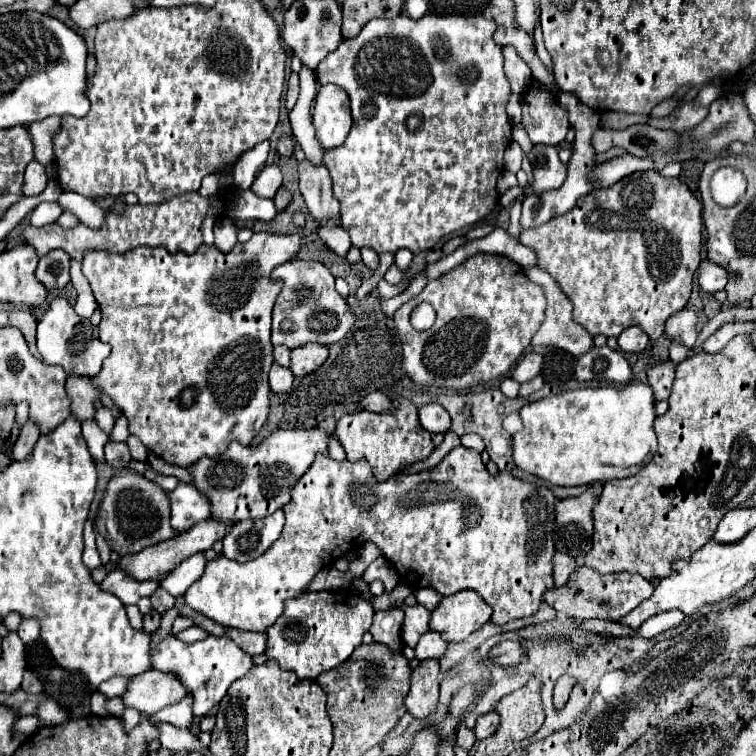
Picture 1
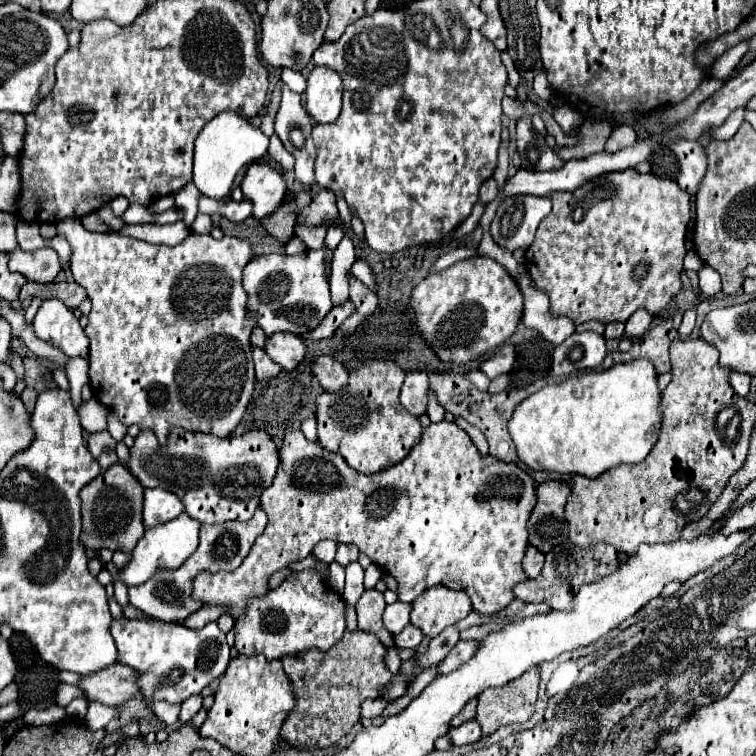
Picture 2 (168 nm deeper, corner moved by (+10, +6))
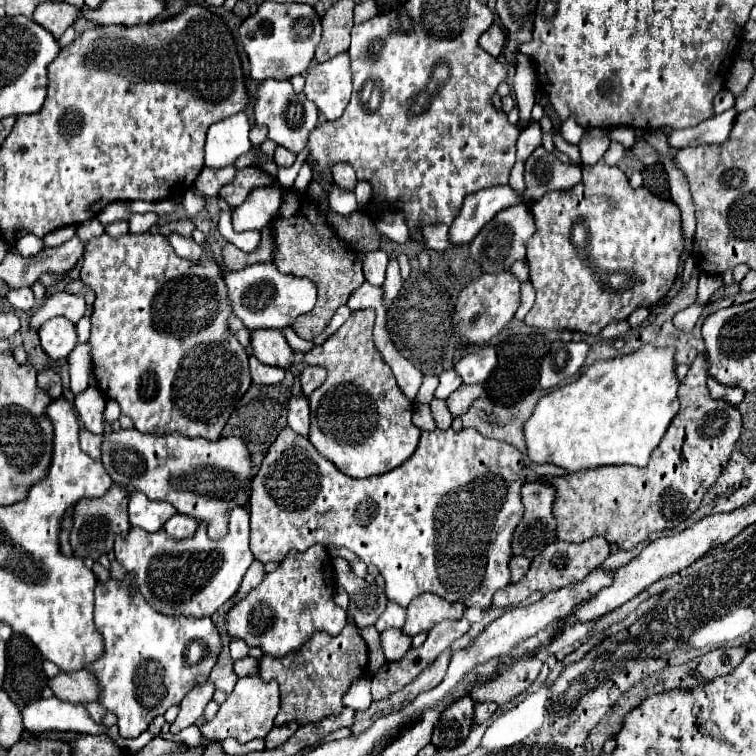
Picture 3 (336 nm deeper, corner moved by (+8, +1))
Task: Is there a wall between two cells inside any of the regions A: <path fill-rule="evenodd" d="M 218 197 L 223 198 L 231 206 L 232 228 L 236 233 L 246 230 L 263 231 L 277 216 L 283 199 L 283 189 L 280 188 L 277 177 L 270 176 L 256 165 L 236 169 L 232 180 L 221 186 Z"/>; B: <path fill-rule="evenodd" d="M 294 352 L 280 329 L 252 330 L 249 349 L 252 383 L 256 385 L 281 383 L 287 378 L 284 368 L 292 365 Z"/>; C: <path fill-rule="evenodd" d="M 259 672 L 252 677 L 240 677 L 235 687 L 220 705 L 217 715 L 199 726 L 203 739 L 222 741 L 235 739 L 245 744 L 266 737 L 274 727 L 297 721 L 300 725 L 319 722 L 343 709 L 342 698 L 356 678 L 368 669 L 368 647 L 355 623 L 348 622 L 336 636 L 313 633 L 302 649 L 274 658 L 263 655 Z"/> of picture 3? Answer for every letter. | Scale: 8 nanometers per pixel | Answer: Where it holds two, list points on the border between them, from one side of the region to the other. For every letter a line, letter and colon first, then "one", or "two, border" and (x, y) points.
A: two, border (279, 188), (277, 186), (255, 187), (232, 211)
B: two, border (249, 354), (265, 364), (283, 368)
C: two, border (257, 674), (265, 681), (273, 680), (278, 686), (279, 706), (274, 716), (274, 726)

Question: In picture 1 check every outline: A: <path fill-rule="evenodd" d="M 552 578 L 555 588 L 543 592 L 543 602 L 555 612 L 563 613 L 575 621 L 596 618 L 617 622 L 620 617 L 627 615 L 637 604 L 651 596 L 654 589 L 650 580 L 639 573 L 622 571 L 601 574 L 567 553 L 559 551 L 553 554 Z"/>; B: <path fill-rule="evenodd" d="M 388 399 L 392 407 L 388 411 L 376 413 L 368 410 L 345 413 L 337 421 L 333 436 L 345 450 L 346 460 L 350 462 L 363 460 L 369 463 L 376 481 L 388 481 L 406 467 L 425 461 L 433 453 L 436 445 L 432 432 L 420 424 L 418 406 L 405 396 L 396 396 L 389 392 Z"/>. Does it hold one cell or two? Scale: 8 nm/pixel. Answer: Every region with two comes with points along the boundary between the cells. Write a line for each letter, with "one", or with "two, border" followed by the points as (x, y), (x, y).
A: two, border (579, 562), (568, 575), (567, 580), (562, 585), (555, 587)
B: one

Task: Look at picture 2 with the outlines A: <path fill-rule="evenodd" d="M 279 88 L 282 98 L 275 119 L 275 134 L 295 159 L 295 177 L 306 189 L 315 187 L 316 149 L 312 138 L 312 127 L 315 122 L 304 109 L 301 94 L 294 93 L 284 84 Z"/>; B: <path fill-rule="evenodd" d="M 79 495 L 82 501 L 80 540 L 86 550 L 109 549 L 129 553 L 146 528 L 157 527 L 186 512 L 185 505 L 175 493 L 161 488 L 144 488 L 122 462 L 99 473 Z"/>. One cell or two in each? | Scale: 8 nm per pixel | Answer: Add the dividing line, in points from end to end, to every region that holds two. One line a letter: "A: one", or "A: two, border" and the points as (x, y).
A: one
B: two, border (145, 488), (141, 510), (142, 523), (145, 528)

